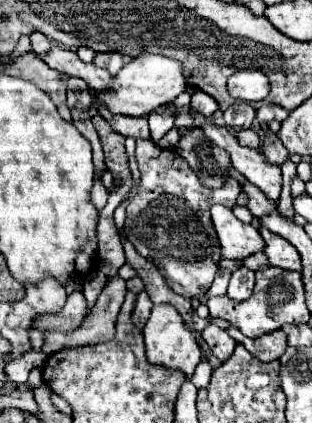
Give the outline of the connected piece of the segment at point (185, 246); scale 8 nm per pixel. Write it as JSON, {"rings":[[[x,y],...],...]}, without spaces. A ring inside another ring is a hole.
{"rings":[[[137,139],[135,159],[141,173],[141,183],[137,195],[127,205],[123,231],[139,255],[151,259],[159,267],[167,285],[175,293],[187,299],[197,297],[199,303],[207,303],[207,291],[221,261],[221,247],[209,209],[215,203],[231,209],[241,193],[241,185],[233,177],[229,177],[219,189],[201,185],[195,171],[191,171],[181,155],[171,149],[157,147],[151,139]]]}

